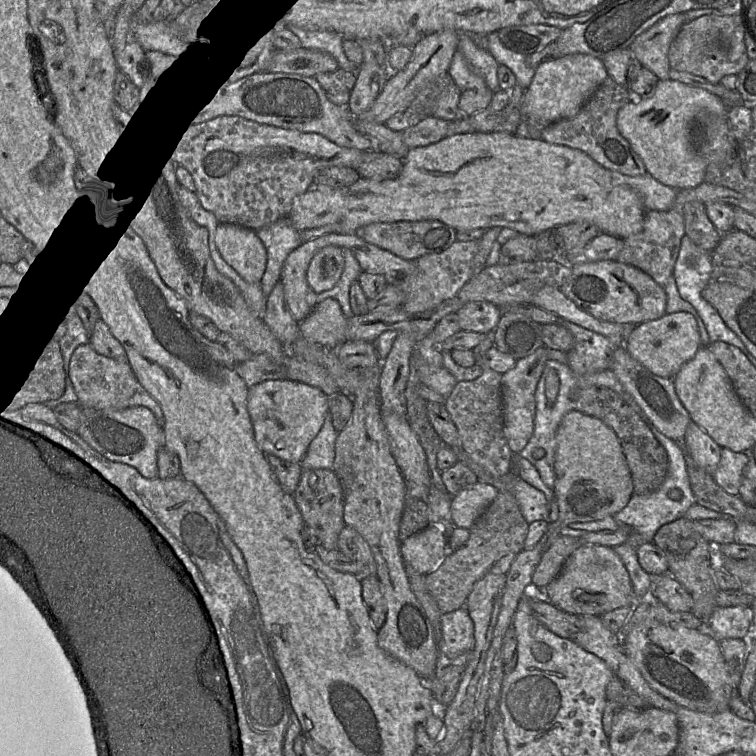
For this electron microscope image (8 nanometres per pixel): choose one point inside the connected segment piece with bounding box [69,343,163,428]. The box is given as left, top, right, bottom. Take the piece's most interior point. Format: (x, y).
(102, 383)

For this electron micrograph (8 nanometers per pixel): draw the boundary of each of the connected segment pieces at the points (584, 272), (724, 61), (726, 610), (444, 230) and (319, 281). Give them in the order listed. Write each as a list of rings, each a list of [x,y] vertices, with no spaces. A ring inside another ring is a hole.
[[[614,261],[581,262],[571,266],[572,272],[560,291],[579,308],[599,320],[618,324],[642,324],[666,314],[667,295],[649,275],[627,264]]]
[[[739,13],[729,16],[703,15],[687,21],[670,45],[670,68],[705,78],[711,83],[719,83],[726,75],[738,75],[749,61],[744,34]]]
[[[716,607],[704,625],[698,629],[701,633],[710,633],[717,641],[727,638],[744,639],[751,629],[752,611],[750,607]]]
[[[438,220],[375,222],[356,229],[355,235],[405,260],[440,253],[456,241],[457,231]]]
[[[326,246],[311,259],[306,277],[310,288],[316,293],[332,289],[339,281],[344,270],[342,248]]]

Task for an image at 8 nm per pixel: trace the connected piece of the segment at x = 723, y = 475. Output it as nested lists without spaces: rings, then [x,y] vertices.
[[[721,448],[720,461],[712,476],[725,492],[739,496],[742,474],[747,463],[746,452],[733,452],[729,448]]]

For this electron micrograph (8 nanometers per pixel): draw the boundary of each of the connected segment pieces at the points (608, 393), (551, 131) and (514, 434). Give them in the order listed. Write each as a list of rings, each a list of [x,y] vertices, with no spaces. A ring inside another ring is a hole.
[[[575,386],[573,401],[574,410],[602,421],[618,437],[631,472],[634,494],[647,494],[657,490],[667,476],[669,457],[665,448],[634,409],[615,391],[602,386]]]
[[[607,76],[576,116],[541,128],[539,137],[551,144],[580,150],[609,171],[628,176],[641,176],[646,173],[644,162],[632,149],[628,140],[621,135],[616,125],[619,110],[631,101],[628,89]]]
[[[540,347],[533,354],[516,361],[515,366],[502,374],[501,390],[504,410],[504,435],[509,448],[518,454],[528,443],[534,429],[535,390],[549,360],[546,347]]]

